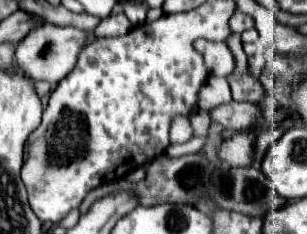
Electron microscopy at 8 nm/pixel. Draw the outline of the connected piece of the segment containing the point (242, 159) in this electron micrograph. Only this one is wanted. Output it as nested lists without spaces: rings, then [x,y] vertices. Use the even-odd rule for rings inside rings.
[[[255,131],[253,133],[237,133],[231,139],[225,139],[219,149],[219,157],[223,161],[227,161],[229,165],[251,165],[253,139],[255,139]]]

